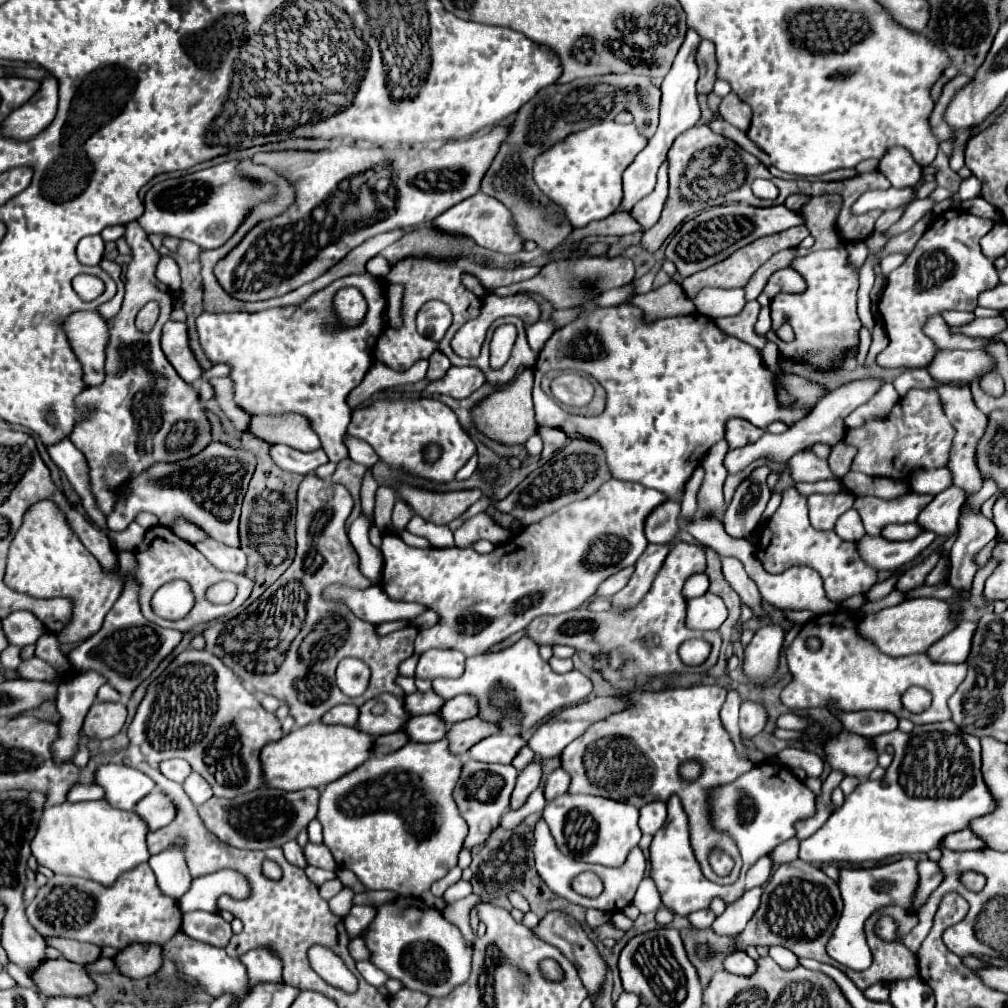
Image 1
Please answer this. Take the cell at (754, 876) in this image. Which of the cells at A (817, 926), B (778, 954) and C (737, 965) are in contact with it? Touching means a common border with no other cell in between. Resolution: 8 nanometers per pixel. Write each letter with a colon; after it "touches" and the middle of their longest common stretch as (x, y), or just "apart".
A: touches (770, 877)
B: apart
C: apart

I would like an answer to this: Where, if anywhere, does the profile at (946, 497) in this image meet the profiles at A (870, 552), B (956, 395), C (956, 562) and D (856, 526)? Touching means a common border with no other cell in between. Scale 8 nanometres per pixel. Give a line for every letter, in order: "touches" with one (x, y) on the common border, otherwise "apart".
A: touches (931, 531)
B: touches (960, 488)
C: touches (958, 520)
D: apart

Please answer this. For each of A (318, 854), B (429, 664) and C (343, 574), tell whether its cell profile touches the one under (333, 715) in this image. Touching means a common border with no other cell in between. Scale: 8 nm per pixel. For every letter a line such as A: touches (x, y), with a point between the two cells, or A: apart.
A: apart
B: apart
C: touches (338, 705)

